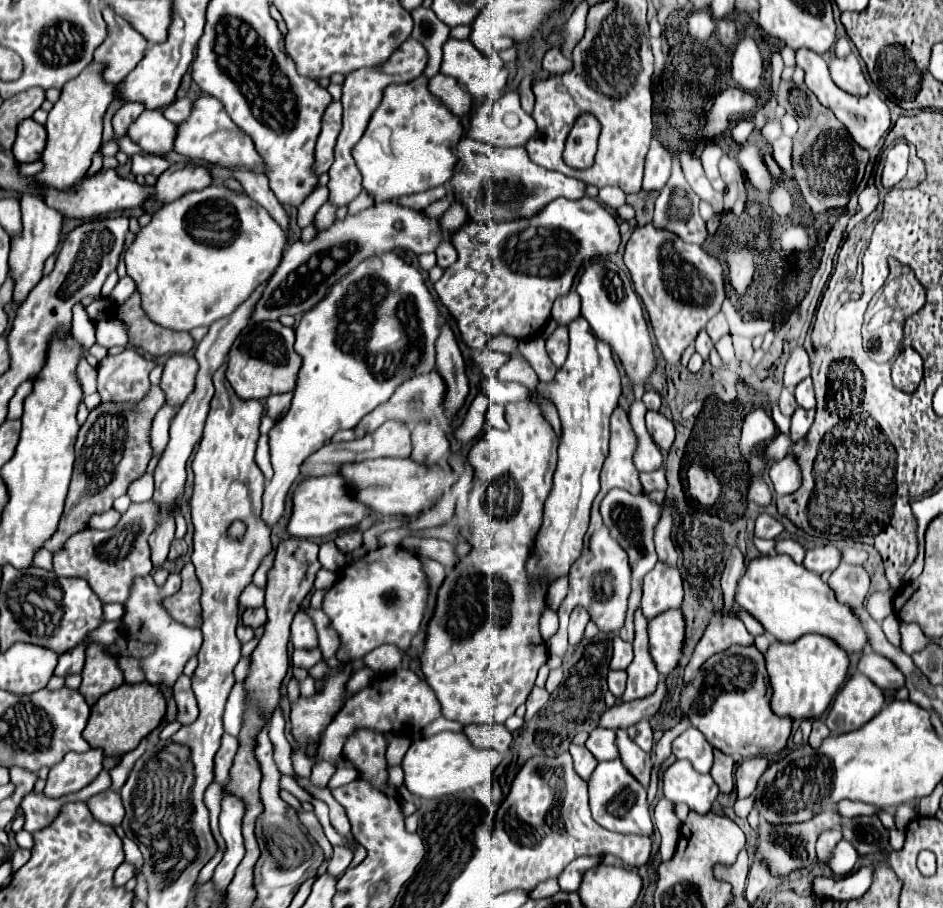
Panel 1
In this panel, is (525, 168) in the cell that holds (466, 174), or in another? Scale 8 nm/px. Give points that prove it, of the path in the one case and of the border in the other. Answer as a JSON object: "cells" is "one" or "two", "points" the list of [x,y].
{"cells":"one","points":[[472,177],[484,169]]}

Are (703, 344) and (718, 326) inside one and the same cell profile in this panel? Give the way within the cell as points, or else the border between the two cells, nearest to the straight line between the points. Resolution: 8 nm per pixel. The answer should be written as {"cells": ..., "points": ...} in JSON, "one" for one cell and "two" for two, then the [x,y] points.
{"cells":"two","points":[[705,329],[708,331],[708,334],[710,335],[710,338],[713,340],[714,343]]}

